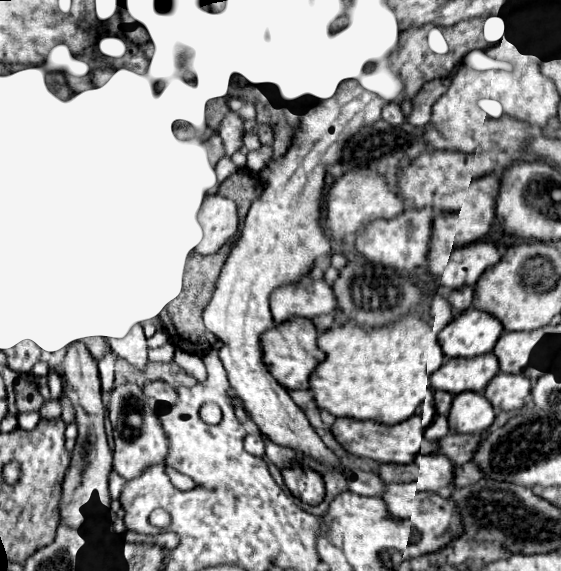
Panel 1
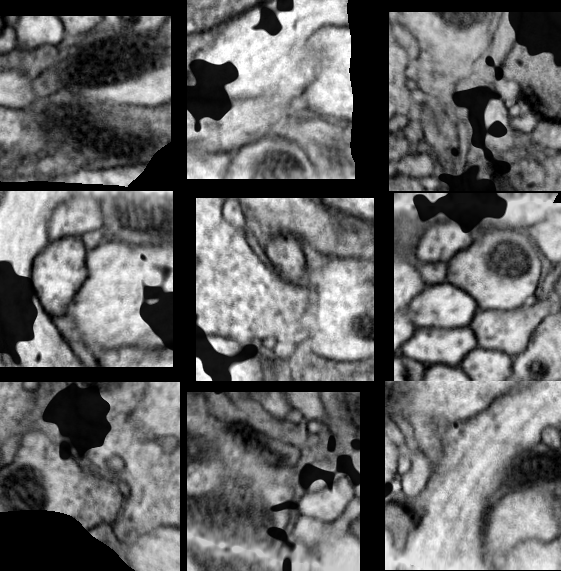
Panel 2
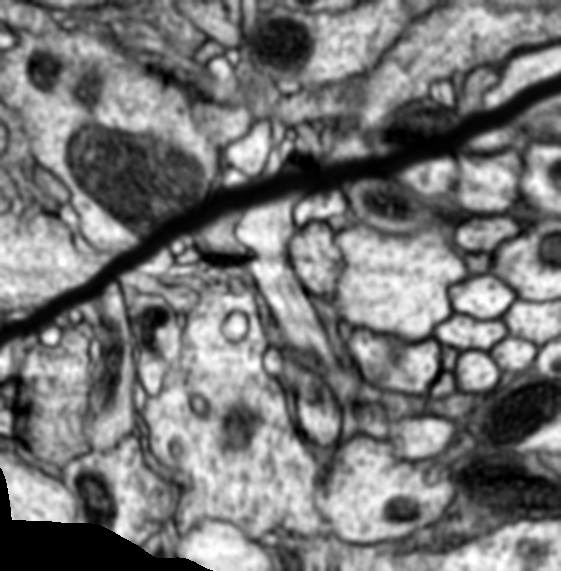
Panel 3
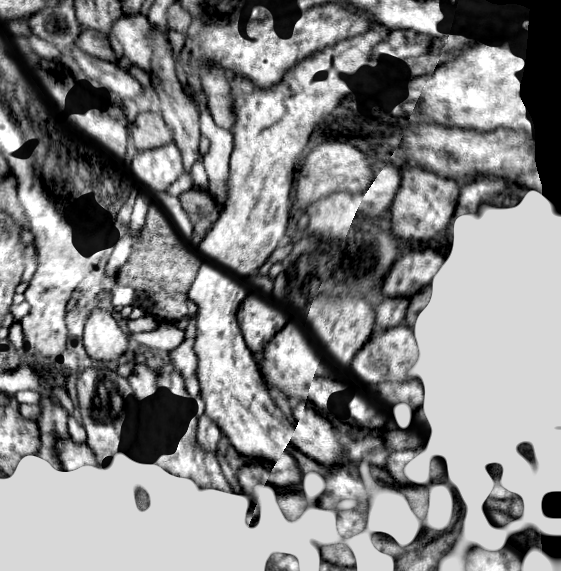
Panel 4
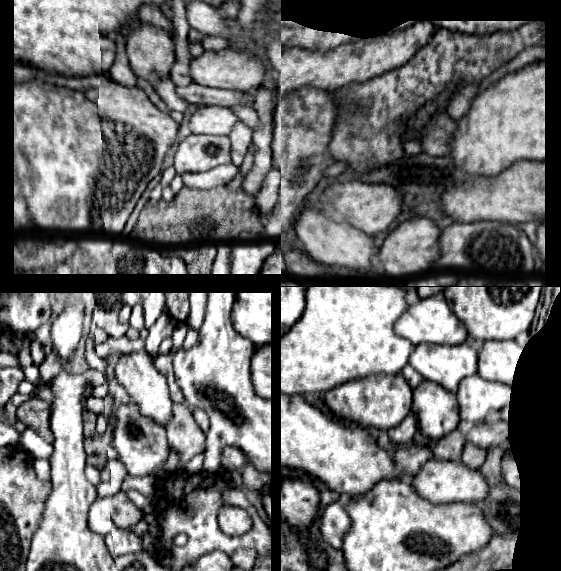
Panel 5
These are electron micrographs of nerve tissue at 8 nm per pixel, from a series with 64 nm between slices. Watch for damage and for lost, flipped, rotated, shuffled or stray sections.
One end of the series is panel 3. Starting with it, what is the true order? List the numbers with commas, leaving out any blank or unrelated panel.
3, 1, 2, 4, 5

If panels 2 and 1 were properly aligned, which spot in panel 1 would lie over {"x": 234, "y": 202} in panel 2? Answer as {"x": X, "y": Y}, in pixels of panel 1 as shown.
{"x": 255, "y": 437}

